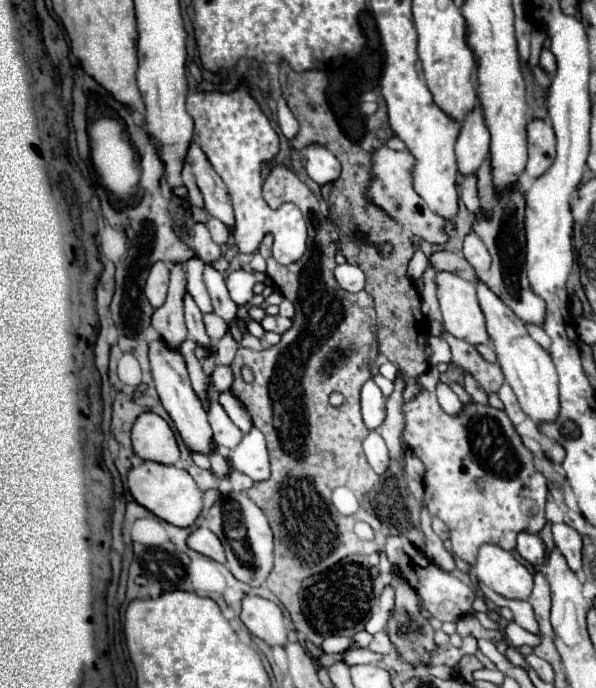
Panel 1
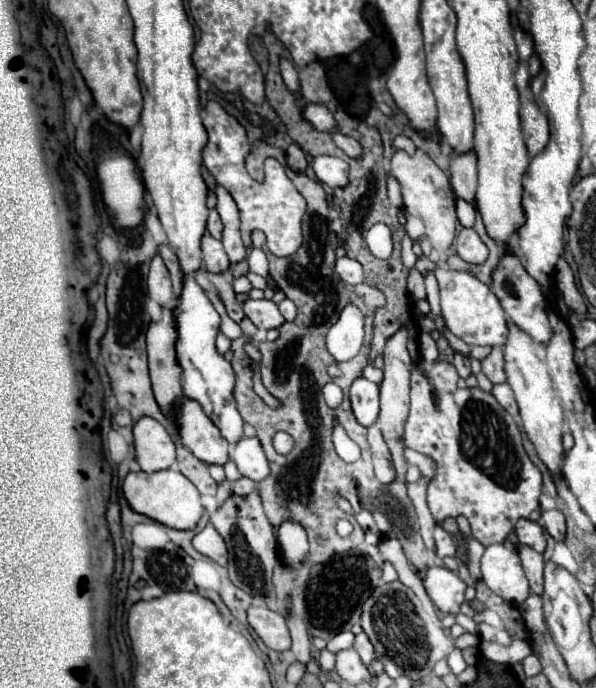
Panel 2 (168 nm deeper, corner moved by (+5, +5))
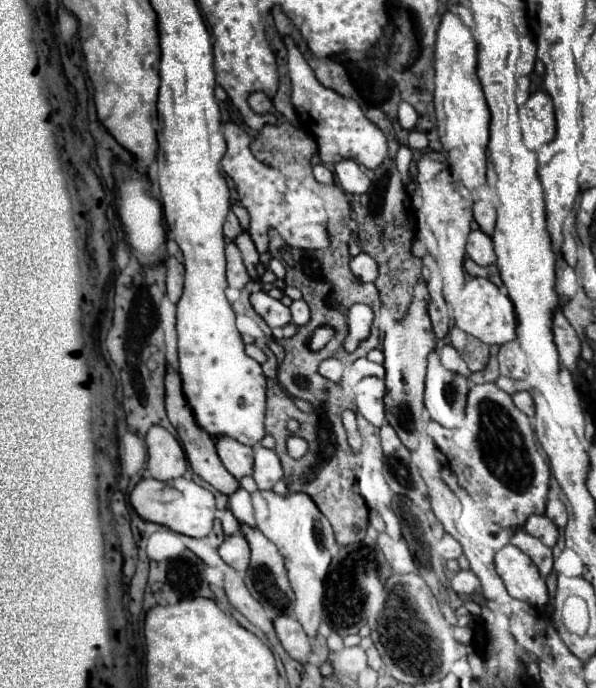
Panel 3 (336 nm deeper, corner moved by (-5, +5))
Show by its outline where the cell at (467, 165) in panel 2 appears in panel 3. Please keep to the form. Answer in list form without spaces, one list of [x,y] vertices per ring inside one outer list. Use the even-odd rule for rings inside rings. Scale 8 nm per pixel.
[[[478,201],[474,205],[474,219],[480,225],[480,231],[484,231],[486,235],[494,233],[494,223],[496,223],[496,211],[490,203],[486,201]]]

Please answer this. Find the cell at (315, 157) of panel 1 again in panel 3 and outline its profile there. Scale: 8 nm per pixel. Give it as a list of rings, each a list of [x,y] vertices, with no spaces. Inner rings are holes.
[[[342,159],[340,163],[334,165],[334,173],[336,173],[336,181],[338,185],[346,191],[346,193],[366,193],[370,189],[370,179],[368,175],[362,171],[362,167],[352,161],[352,159]]]

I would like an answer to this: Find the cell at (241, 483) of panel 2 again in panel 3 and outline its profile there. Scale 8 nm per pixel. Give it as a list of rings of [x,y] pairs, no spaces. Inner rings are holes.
[[[256,491],[252,493],[252,505],[256,511],[258,529],[280,549],[282,557],[286,559],[286,571],[290,577],[290,585],[296,593],[296,619],[304,627],[304,631],[314,637],[318,625],[324,617],[322,597],[324,597],[324,577],[330,565],[330,551],[332,551],[332,533],[330,523],[326,517],[314,509],[314,501],[306,493],[286,493],[278,495],[274,491]]]

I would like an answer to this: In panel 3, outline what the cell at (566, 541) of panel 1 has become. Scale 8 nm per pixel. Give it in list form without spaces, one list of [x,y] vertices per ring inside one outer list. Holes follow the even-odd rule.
[[[548,501],[546,505],[546,517],[550,521],[554,521],[558,527],[564,527],[566,525],[566,507],[562,501]]]

